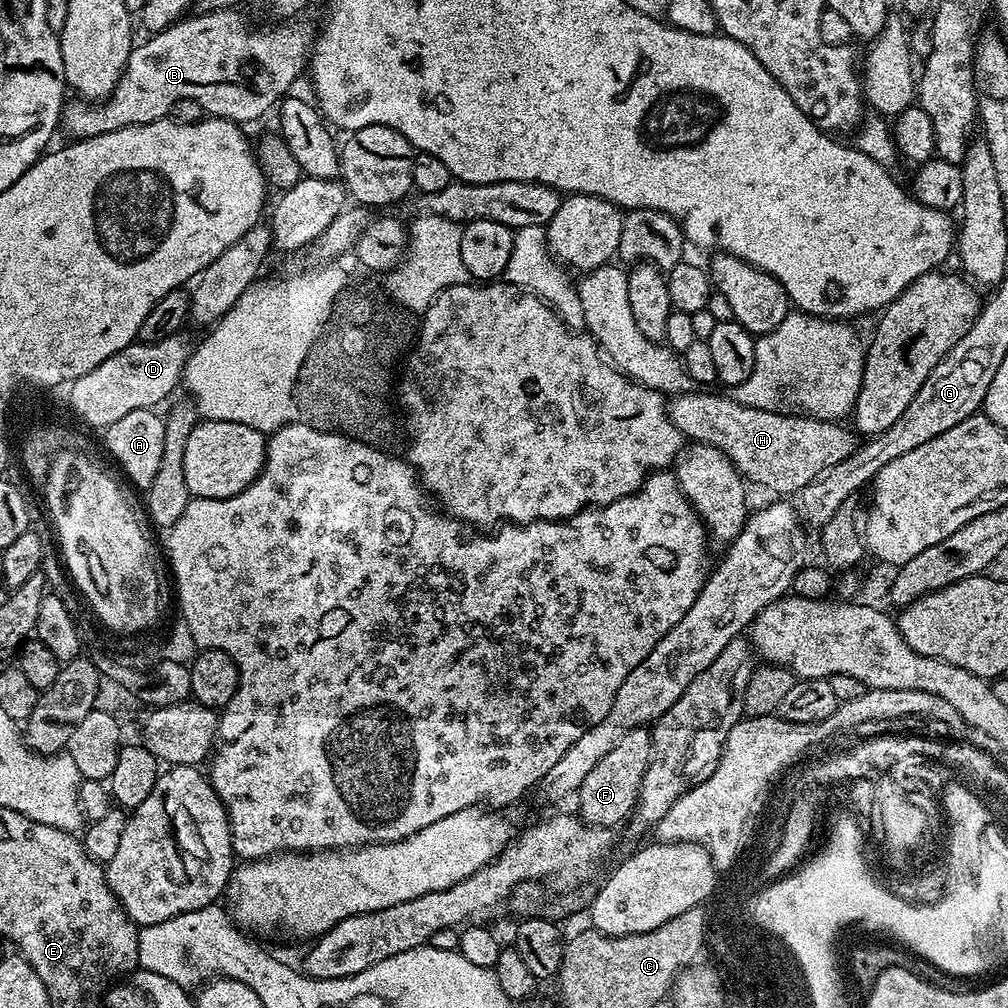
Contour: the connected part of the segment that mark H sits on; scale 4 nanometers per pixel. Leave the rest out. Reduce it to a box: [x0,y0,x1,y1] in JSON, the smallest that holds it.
[668,390,858,494]

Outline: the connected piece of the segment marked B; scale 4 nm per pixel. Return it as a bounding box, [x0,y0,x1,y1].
[62,10,314,141]

